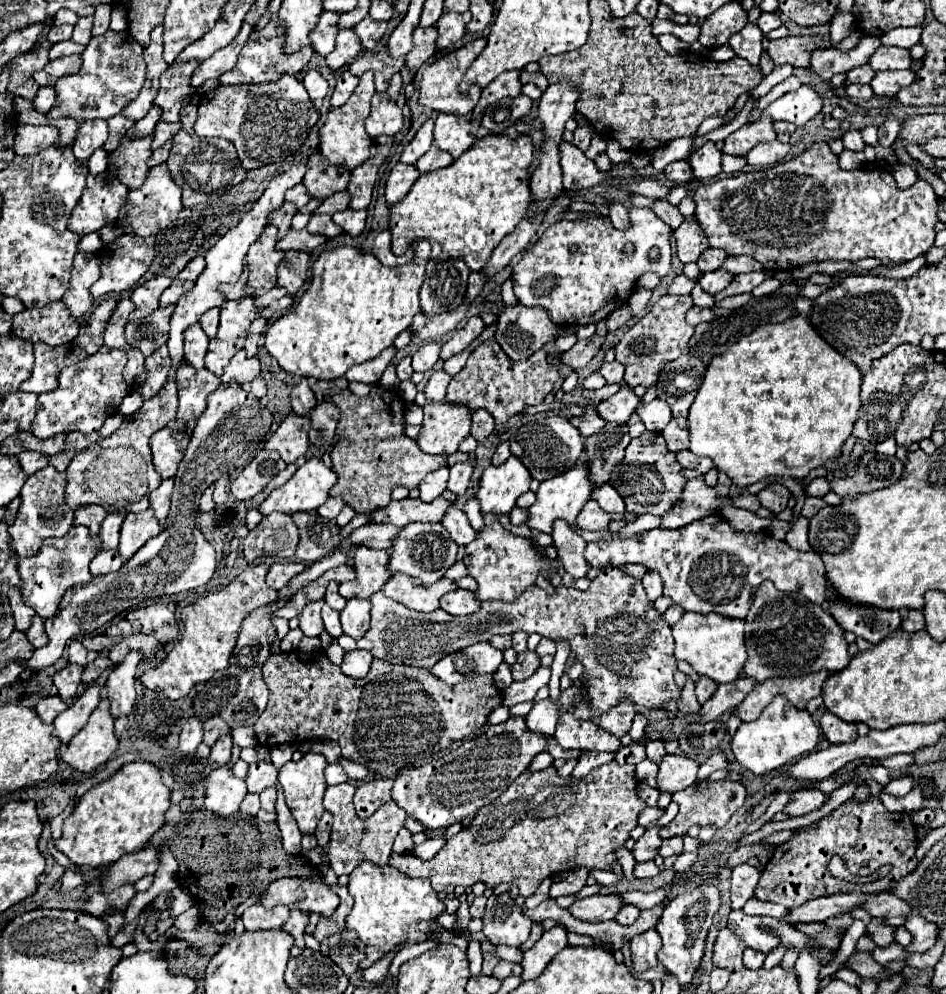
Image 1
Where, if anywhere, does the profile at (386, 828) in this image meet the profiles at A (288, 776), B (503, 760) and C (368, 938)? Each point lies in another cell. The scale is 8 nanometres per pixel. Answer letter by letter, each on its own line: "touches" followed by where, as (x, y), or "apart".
A: touches (323, 798)
B: touches (400, 807)
C: touches (370, 862)

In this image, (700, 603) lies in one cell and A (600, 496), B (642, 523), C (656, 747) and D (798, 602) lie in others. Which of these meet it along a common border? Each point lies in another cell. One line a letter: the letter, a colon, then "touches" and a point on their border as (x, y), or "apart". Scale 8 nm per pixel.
A: apart
B: touches (637, 532)
C: apart
D: touches (783, 592)

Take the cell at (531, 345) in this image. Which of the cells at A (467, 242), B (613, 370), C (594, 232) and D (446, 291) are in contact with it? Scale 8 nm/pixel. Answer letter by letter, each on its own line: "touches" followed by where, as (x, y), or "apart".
A: apart
B: apart
C: touches (543, 309)
D: apart

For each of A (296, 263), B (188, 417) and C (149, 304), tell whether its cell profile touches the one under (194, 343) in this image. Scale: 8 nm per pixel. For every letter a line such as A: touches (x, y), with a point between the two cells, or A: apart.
A: apart
B: touches (191, 366)
C: apart

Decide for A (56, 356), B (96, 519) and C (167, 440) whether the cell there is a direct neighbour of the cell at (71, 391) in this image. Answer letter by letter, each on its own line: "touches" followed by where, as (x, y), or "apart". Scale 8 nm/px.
A: touches (59, 374)
B: apart
C: apart

